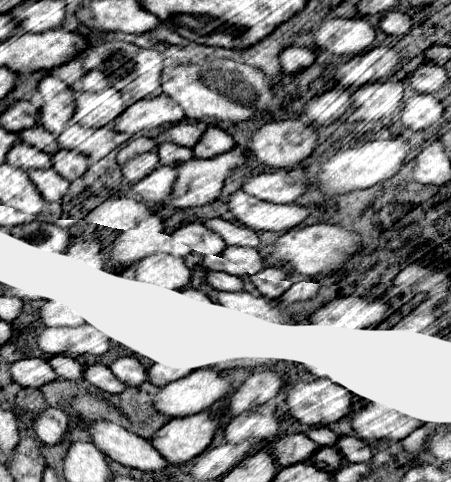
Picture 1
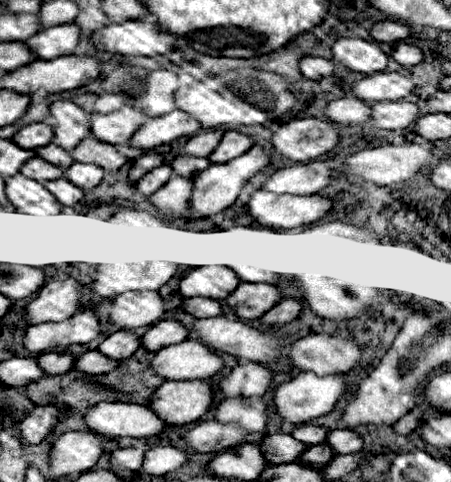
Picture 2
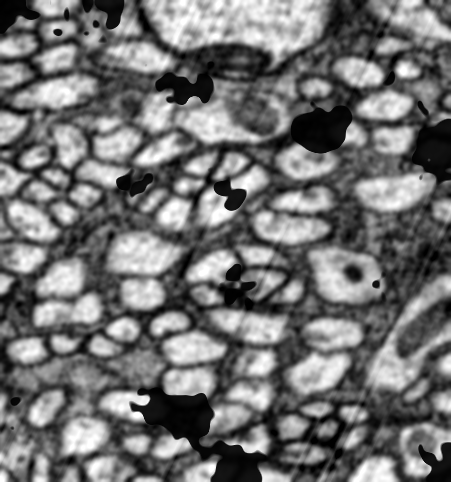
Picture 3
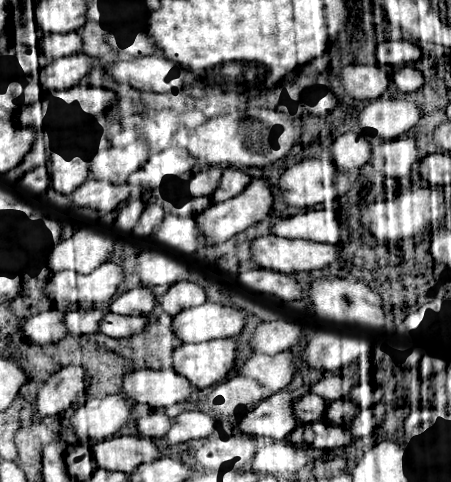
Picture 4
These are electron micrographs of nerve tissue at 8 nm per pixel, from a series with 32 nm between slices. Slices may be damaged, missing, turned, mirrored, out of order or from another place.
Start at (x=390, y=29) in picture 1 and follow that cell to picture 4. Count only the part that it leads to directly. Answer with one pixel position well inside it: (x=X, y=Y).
(x=409, y=80)

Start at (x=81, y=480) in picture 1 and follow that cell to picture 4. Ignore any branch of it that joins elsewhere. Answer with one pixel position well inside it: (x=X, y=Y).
(x=97, y=420)

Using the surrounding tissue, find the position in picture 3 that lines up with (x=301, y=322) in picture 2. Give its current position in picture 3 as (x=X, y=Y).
(x=304, y=304)

